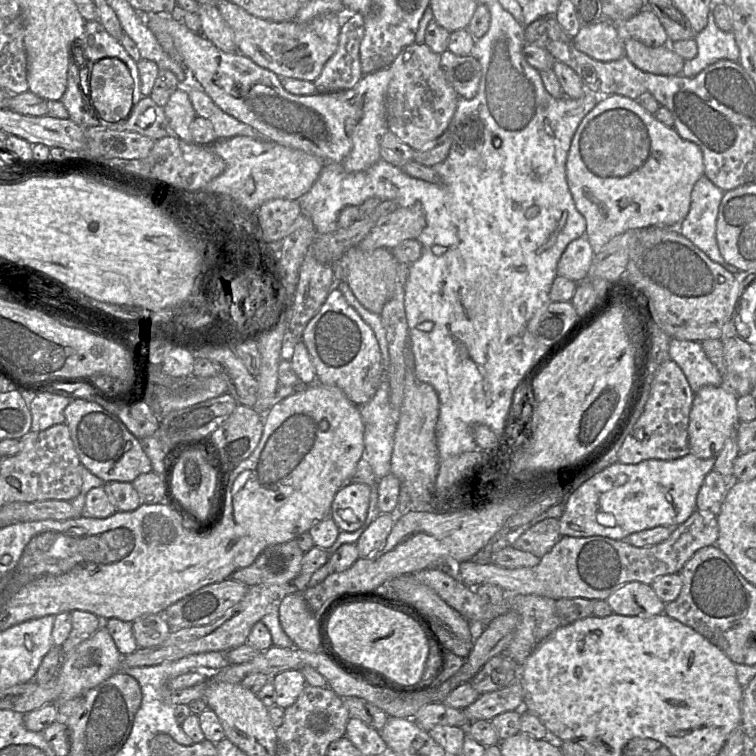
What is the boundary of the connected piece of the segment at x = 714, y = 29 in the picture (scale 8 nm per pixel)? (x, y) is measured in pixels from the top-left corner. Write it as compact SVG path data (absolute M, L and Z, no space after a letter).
M709 9L707 25L695 35L698 52L696 57L685 60L681 75L694 77L707 66L718 60L738 61L739 48L732 31L722 31L714 19L714 11Z

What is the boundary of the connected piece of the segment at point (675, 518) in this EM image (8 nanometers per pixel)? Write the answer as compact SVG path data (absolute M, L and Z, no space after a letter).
M689 453L674 460L648 459L638 464L613 463L570 493L565 510L559 519L560 533L562 536L604 536L622 540L632 533L657 526L678 526L697 510L698 492L707 474L714 469L715 460L701 459Z

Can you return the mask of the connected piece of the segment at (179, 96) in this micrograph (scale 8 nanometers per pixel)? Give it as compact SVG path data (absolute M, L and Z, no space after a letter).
M180 87L174 92L163 108L170 133L185 142L193 142L190 126L197 115L186 88Z

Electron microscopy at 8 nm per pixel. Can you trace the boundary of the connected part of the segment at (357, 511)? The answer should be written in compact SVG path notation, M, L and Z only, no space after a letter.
M347 483L335 495L331 518L340 531L354 532L365 522L372 487L365 483Z

